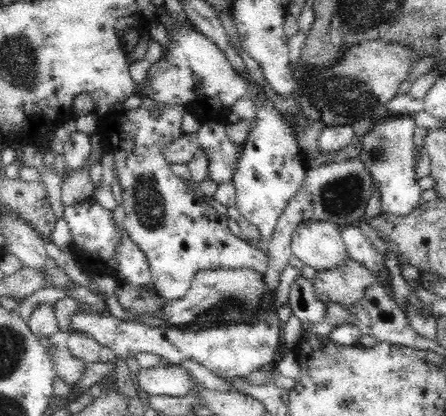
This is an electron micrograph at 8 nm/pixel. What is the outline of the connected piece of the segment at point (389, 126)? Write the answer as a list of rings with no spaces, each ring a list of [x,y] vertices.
[[[407,114],[401,118],[381,120],[361,137],[355,139],[361,151],[359,159],[371,173],[374,190],[379,191],[382,212],[396,216],[409,215],[422,202],[418,180],[415,177],[415,161],[413,160],[413,132],[416,126],[413,115]]]

